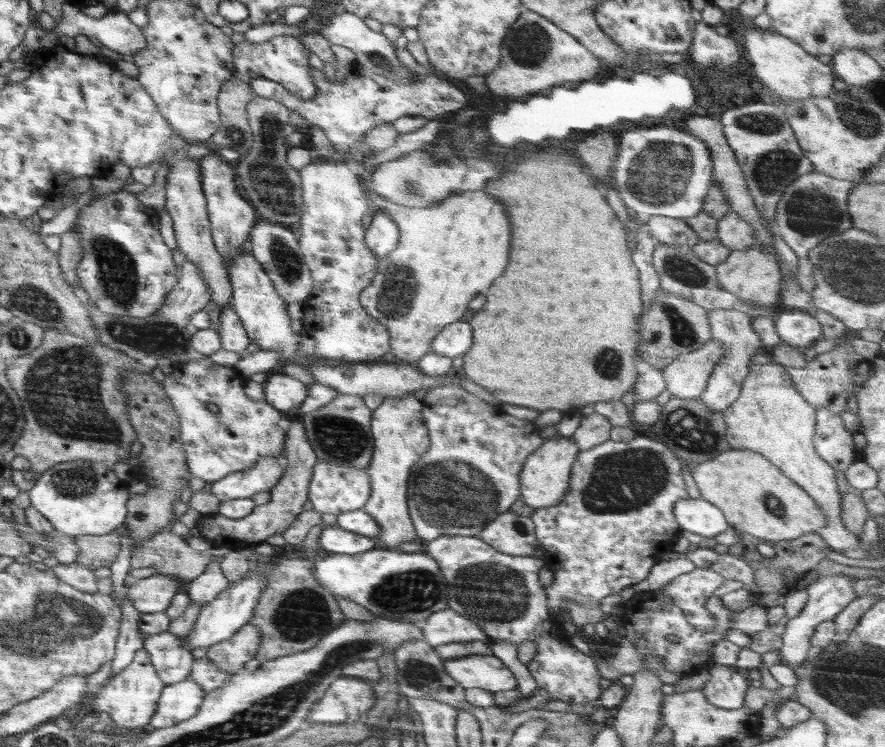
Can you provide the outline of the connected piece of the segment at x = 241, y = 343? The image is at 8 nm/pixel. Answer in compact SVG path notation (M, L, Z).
M224 307L219 314L219 320L217 332L222 340L223 350L245 355L253 348L248 333L232 307Z

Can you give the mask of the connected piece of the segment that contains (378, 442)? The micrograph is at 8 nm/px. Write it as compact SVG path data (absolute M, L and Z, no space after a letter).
M413 396L383 399L382 404L373 410L371 416L371 431L373 434L374 450L369 468L366 474L370 479L371 493L363 509L380 525L380 532L374 537L379 548L398 549L404 542L412 542L418 538L414 530L413 522L409 515L407 482L412 466L420 460L423 454L429 449L429 430L423 421L421 400L416 400Z

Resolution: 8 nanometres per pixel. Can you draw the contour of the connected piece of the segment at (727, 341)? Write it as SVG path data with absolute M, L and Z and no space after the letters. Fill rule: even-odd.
M716 309L707 311L707 317L712 339L720 342L720 348L724 348L724 357L712 370L707 388L699 398L711 410L723 412L739 398L743 380L752 366L751 358L759 354L764 344L752 328L752 316L746 312Z

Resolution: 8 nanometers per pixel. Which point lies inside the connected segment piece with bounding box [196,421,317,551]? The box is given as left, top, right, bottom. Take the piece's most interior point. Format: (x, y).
(290, 496)

